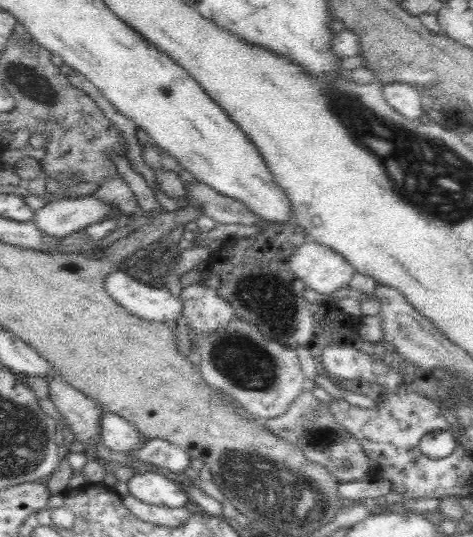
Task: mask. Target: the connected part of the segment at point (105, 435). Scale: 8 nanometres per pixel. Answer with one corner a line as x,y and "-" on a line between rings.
105,412
101,417
102,444
119,453
141,447
143,437
140,431
120,415

